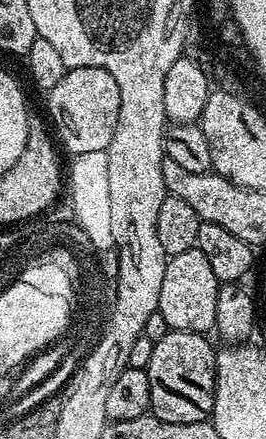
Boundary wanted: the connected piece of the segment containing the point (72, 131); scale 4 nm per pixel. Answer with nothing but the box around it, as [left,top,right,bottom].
[45,68,121,156]

